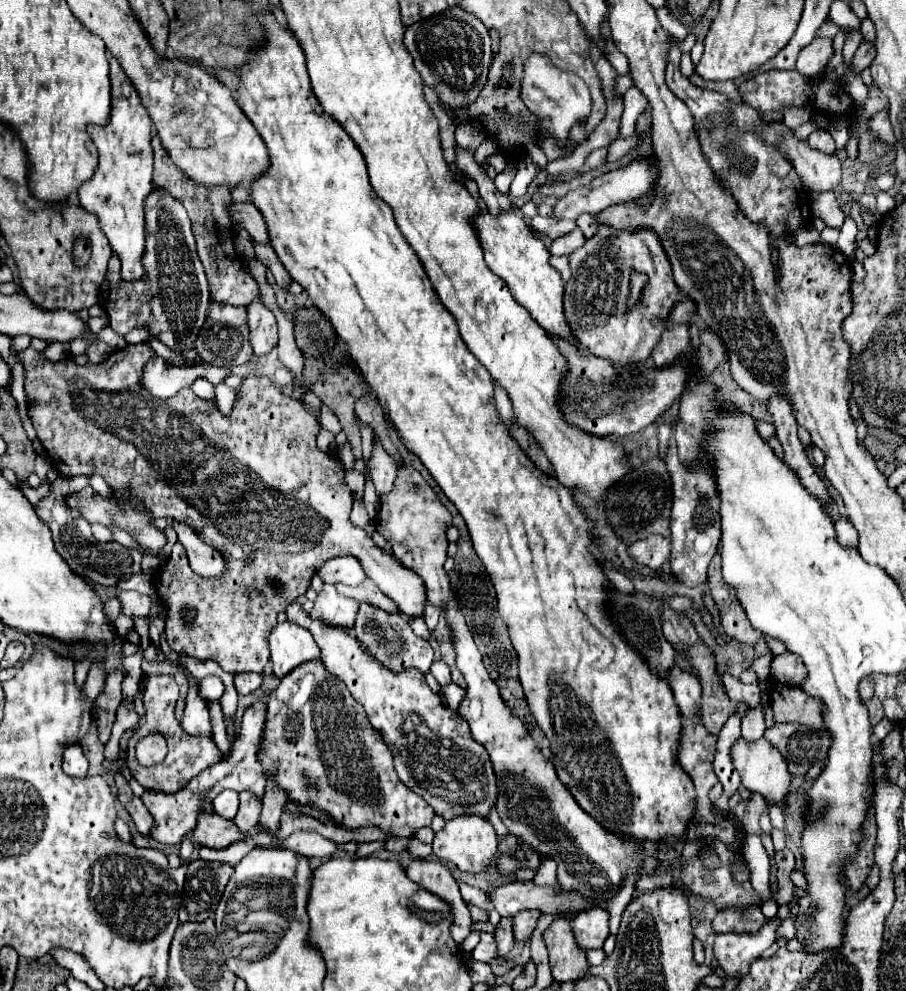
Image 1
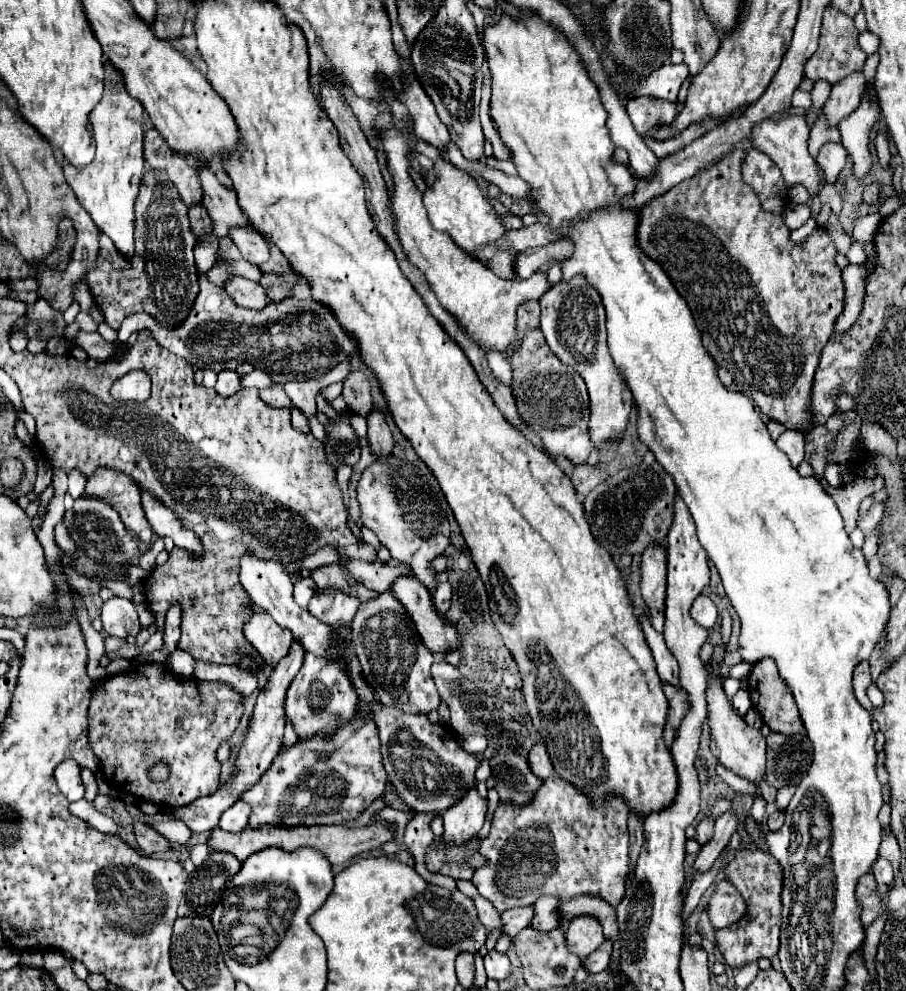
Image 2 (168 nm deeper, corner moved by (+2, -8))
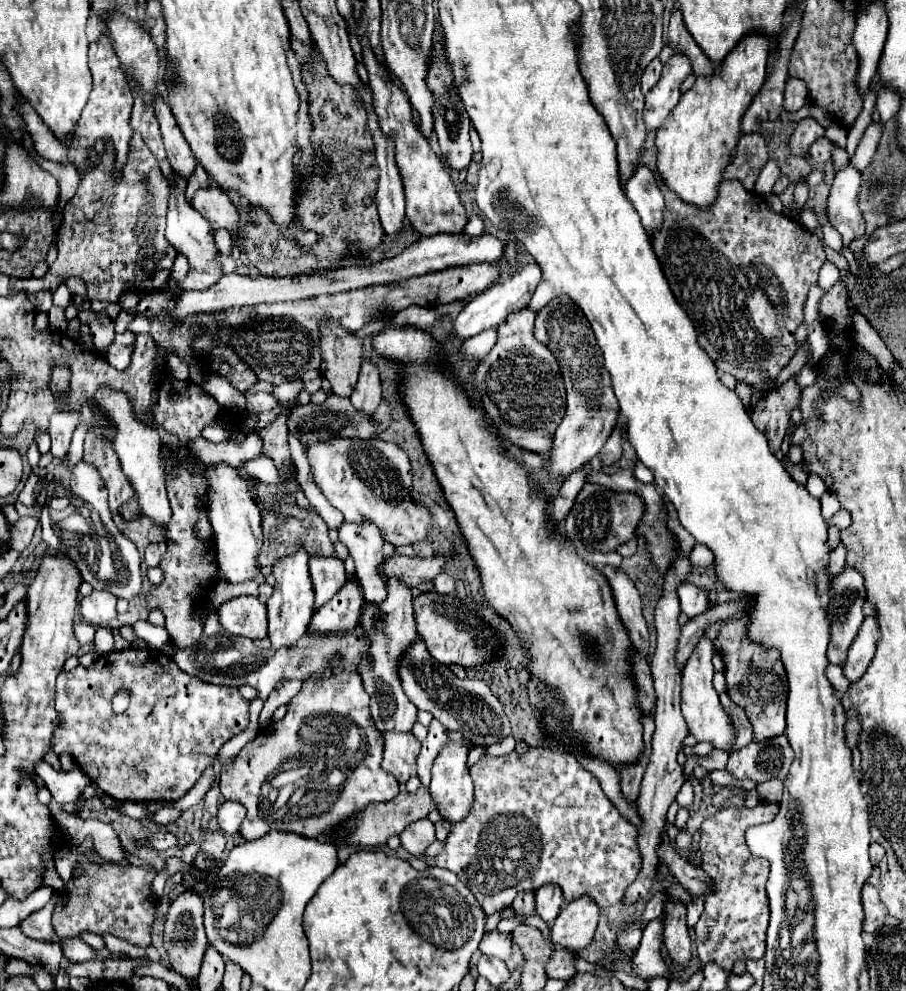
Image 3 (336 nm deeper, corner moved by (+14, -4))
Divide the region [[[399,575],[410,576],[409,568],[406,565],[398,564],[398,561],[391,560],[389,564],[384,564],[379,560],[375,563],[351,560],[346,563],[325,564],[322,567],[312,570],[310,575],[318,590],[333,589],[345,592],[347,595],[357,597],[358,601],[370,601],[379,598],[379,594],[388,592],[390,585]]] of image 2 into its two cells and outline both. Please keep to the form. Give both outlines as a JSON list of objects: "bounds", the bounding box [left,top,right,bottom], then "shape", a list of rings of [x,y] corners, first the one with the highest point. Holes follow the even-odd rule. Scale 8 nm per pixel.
[{"bounds":[338,560,411,594],"shape":[[[351,560],[346,563],[338,562],[338,565],[357,584],[362,584],[366,589],[373,590],[377,594],[388,592],[390,585],[399,575],[411,575],[406,565],[398,564],[395,560],[389,561],[389,564],[384,564],[379,560],[375,563]]]},{"bounds":[310,564,379,601],"shape":[[[325,564],[322,567],[312,570],[310,575],[318,590],[333,589],[345,592],[347,595],[357,597],[358,601],[370,601],[379,598],[373,590],[368,590],[364,585],[357,584],[349,578],[346,571],[337,564]]]}]

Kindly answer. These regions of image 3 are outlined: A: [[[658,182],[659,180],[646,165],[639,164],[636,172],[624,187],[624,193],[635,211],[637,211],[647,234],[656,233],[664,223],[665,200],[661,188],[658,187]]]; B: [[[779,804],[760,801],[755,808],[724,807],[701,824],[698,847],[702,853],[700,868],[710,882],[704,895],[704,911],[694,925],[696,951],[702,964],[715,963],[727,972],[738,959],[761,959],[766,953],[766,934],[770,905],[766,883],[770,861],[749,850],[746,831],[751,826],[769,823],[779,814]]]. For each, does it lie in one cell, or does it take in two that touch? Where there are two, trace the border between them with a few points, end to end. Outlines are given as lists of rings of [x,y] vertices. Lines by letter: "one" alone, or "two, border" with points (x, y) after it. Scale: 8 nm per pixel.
A: one
B: one

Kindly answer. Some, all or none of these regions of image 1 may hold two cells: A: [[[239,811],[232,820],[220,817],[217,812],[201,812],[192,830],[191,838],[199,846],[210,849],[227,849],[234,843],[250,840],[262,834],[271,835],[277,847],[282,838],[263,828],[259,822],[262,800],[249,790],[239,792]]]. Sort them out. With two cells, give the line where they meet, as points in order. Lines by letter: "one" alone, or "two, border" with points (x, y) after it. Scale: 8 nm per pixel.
A: two, border (233, 820), (242, 831), (246, 831), (258, 822)

